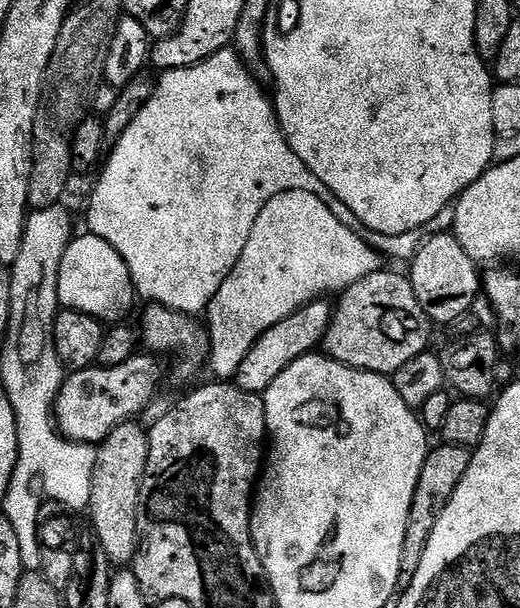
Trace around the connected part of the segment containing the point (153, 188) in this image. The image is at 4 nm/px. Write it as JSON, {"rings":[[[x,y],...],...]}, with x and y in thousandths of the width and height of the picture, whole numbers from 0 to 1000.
{"rings":[[[435,77],[406,90],[396,102],[306,123],[288,168],[265,181],[265,194],[250,201],[250,214],[242,214],[206,252],[200,285],[177,316],[167,380],[212,398],[212,405],[235,418],[235,431],[242,431],[250,444],[262,485],[271,495],[285,493],[277,497],[287,502],[310,500],[360,520],[383,521],[398,515],[412,484],[419,484],[427,464],[435,464],[442,444],[450,444],[450,431],[465,424],[465,411],[473,411],[481,378],[488,378],[504,339],[512,339],[519,326],[558,313],[588,313],[619,326],[658,372],[706,393],[708,403],[744,426],[788,431],[827,390],[867,380],[877,345],[856,339],[840,357],[804,378],[773,387],[710,382],[681,345],[673,345],[650,319],[642,319],[642,313],[635,313],[627,299],[619,299],[619,293],[612,293],[612,286],[604,286],[596,273],[558,247],[525,166],[517,156],[513,161],[448,82]]]}

